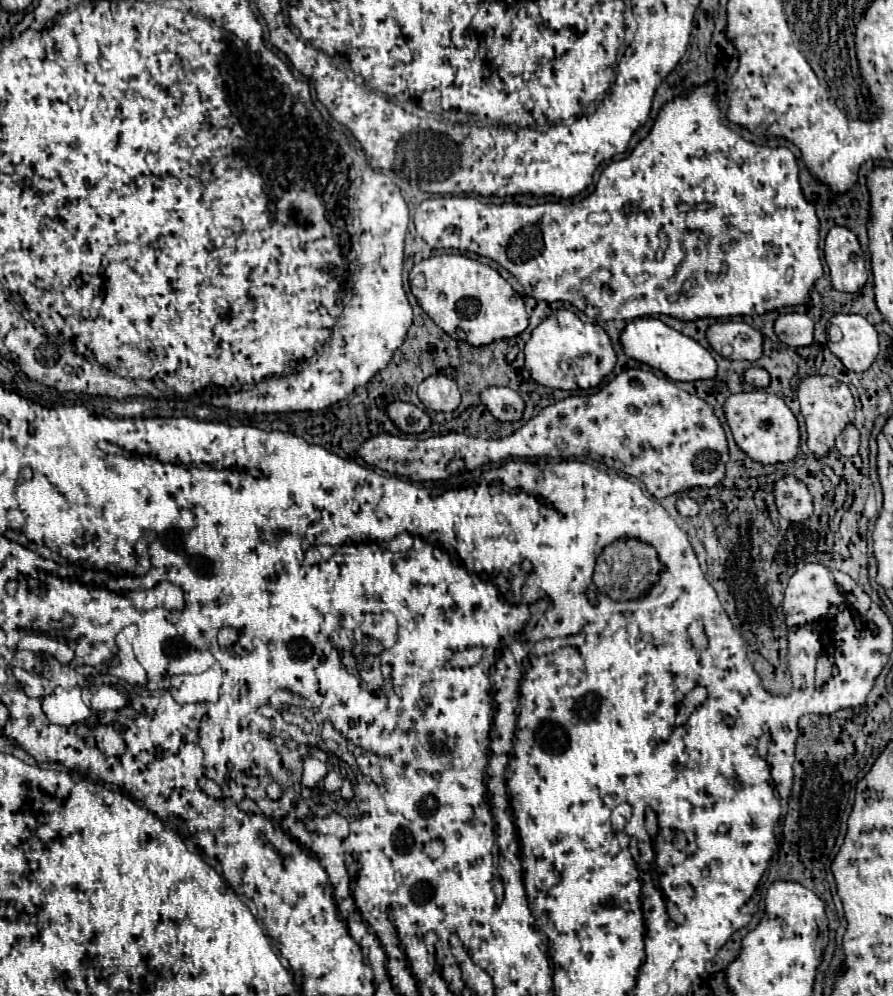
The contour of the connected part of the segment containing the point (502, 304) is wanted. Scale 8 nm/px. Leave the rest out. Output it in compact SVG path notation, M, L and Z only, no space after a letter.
M442 254L414 264L410 272L410 290L422 310L452 338L462 330L466 342L484 346L494 340L514 338L528 326L524 300L514 288L488 264L472 260L462 254Z

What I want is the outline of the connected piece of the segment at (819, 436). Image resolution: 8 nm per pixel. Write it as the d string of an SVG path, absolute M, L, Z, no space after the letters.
M806 376L798 386L798 402L800 412L806 420L808 430L808 448L816 456L824 456L830 448L834 448L834 438L854 422L854 398L850 388L836 380L834 376Z

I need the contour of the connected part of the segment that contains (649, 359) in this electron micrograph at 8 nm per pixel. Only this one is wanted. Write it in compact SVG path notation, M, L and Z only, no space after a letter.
M638 318L632 320L622 336L620 342L624 346L624 352L638 360L644 362L656 370L662 370L668 378L676 380L676 382L694 382L694 380L710 380L716 376L718 372L718 364L712 358L712 354L700 346L696 340L692 340L690 336L684 336L682 332L666 326L662 320L658 318Z

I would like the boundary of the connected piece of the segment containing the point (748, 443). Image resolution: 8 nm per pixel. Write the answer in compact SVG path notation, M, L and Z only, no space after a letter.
M752 390L732 394L724 404L728 426L734 434L736 444L756 462L760 464L778 464L790 462L798 454L800 446L800 428L798 420L786 406L786 402L770 392Z

